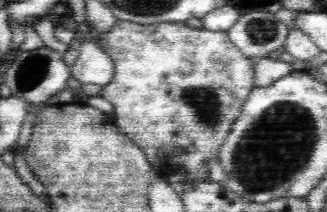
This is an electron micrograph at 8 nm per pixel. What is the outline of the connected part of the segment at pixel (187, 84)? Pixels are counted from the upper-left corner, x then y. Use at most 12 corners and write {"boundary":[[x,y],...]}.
{"boundary":[[118,20],[101,95],[154,168],[208,179],[255,59]]}

